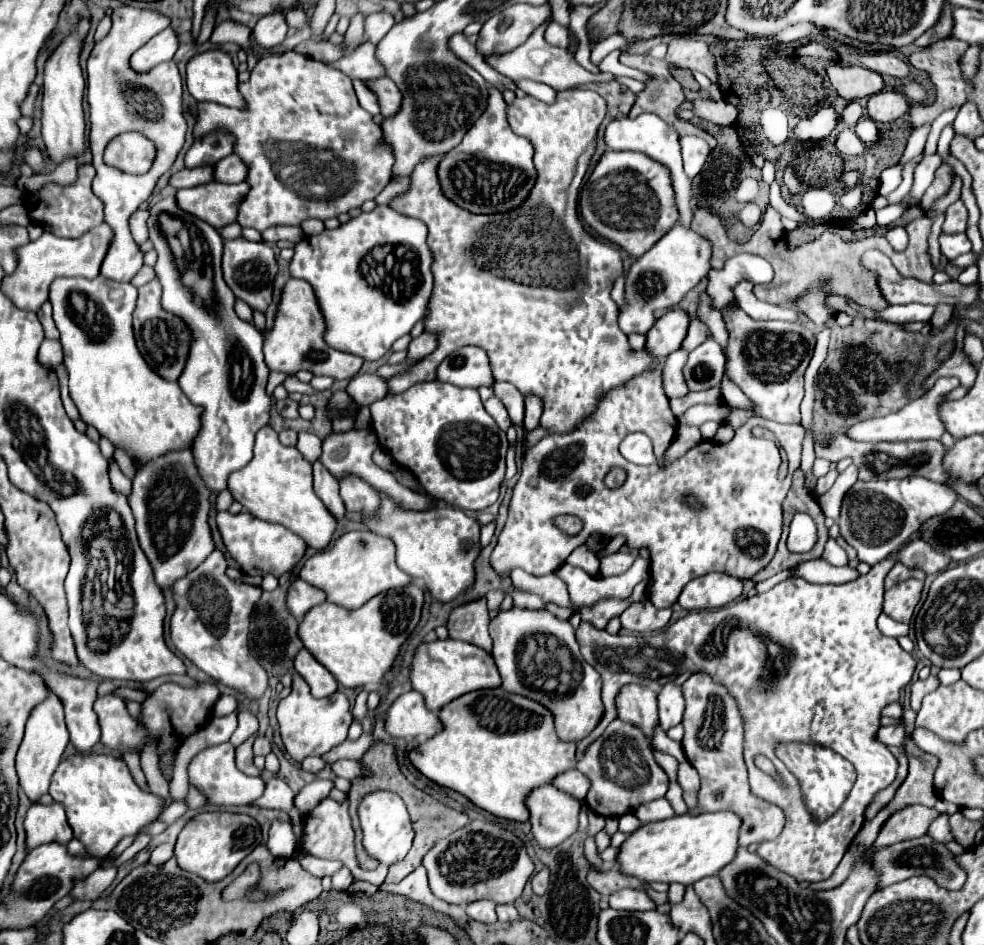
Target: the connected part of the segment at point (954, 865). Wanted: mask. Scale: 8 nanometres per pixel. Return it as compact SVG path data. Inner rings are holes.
M928 834L920 836L920 838L912 838L912 840L904 840L880 850L872 850L868 848L862 858L870 860L878 870L880 870L880 888L890 886L894 882L902 882L910 876L928 876L932 878L940 888L946 890L960 890L966 882L966 872L964 868L954 860L954 854L940 842L932 840Z

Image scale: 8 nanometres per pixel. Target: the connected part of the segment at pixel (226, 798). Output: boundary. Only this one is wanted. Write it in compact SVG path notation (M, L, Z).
M224 742L224 744L218 744L218 746L210 746L210 748L202 750L198 756L192 758L188 772L190 772L190 782L198 790L202 790L206 794L210 804L220 804L220 806L252 804L264 792L262 778L246 776L244 772L240 772L236 768L236 764L234 764L234 746L230 742Z

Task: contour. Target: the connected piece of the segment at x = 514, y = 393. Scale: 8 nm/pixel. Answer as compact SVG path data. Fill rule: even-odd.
M496 382L496 396L506 407L512 423L523 427L524 398L519 390L508 382Z

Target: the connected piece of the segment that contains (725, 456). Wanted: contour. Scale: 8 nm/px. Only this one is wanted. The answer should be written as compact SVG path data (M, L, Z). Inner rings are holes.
M654 358L658 366L654 370L646 370L626 384L606 392L602 400L598 400L598 406L594 414L586 416L578 428L566 434L550 434L542 438L530 452L524 456L522 474L518 484L514 486L512 502L510 502L510 516L508 522L498 538L498 544L492 552L492 566L496 572L504 574L512 568L522 568L530 572L532 576L544 576L554 572L560 564L566 562L570 552L584 544L592 534L602 536L618 536L622 534L626 538L626 546L632 550L646 548L650 552L650 576L654 580L650 588L650 600L656 608L670 608L682 588L708 572L726 572L740 580L750 580L758 570L762 570L774 556L776 544L782 534L782 502L790 490L792 484L792 472L800 466L800 450L802 450L802 436L804 428L800 424L780 424L766 420L762 416L752 416L744 426L736 430L736 436L728 444L712 444L702 440L700 444L692 446L682 458L660 466L636 466L630 464L622 454L618 452L620 442L630 432L646 432L654 440L654 454L658 460L662 460L664 452L668 450L676 428L678 418L670 408L668 396L662 386L662 368L666 358ZM764 426L774 432L778 444L786 450L790 472L786 480L778 480L776 472L778 466L772 460L768 460L768 446L774 442L754 438L752 428ZM614 468L626 470L626 482L620 488L608 488L604 484L604 476ZM560 514L574 514L584 520L584 530L576 536L564 534L558 526L554 526L554 518Z

